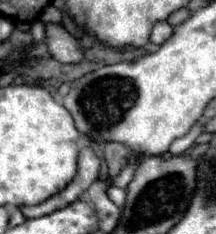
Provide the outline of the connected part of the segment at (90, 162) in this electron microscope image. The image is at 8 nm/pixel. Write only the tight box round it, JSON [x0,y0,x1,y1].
[20,147,102,217]

